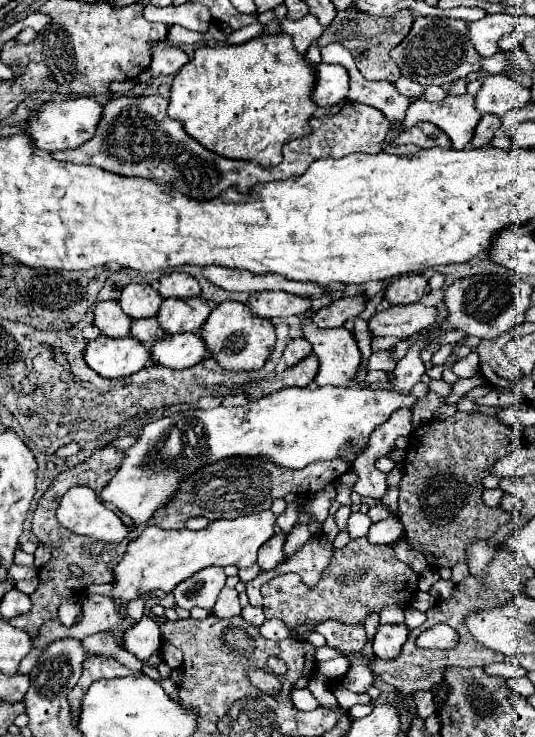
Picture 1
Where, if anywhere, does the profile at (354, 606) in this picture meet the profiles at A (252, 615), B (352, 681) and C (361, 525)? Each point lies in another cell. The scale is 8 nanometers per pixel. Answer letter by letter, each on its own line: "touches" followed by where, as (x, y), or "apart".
A: touches (263, 612)
B: apart
C: touches (359, 537)

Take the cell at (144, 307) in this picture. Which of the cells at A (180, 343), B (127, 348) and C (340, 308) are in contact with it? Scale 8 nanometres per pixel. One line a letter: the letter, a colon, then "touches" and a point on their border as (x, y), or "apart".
A: apart
B: apart
C: apart

